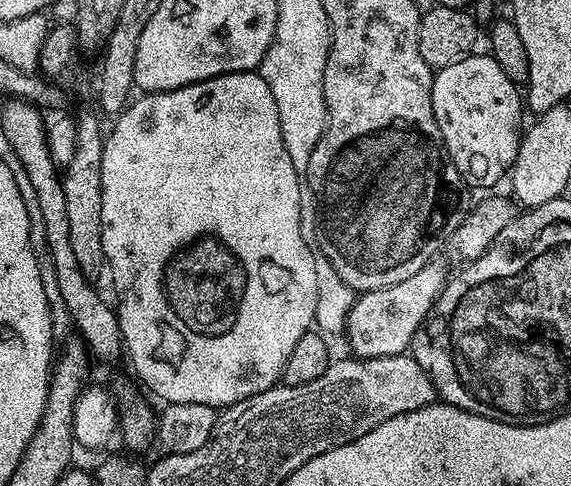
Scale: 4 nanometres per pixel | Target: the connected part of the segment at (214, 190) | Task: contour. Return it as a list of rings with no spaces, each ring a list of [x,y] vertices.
[[[253,70],[253,71],[250,71],[250,72],[227,72],[227,73],[226,73],[226,74],[222,74],[222,75],[221,75],[221,76],[215,76],[215,77],[214,77],[214,78],[210,78],[210,79],[209,79],[209,80],[203,80],[203,81],[202,81],[202,82],[198,82],[198,83],[197,83],[197,84],[191,84],[191,85],[190,85],[190,86],[182,86],[182,87],[181,87],[181,88],[179,88],[179,89],[178,89],[178,90],[170,90],[170,91],[169,91],[169,92],[149,92],[149,93],[147,93],[147,94],[144,94],[144,95],[141,95],[141,96],[140,96],[140,97],[139,97],[139,98],[140,98],[140,99],[141,99],[141,100],[136,100],[136,99],[133,99],[133,100],[132,100],[132,101],[131,101],[131,103],[129,103],[129,105],[128,105],[128,107],[127,107],[127,108],[125,108],[125,109],[124,109],[124,111],[123,111],[123,112],[121,112],[121,113],[120,113],[120,115],[119,115],[119,116],[117,116],[117,117],[115,117],[115,120],[114,120],[114,123],[113,123],[113,124],[116,124],[116,125],[114,125],[114,126],[113,126],[113,128],[112,128],[112,133],[110,133],[110,134],[109,134],[109,133],[107,133],[107,136],[106,136],[106,139],[105,139],[105,141],[104,141],[104,149],[103,149],[103,150],[102,150],[102,250],[103,250],[103,251],[104,251],[104,259],[105,259],[105,261],[106,261],[106,264],[107,264],[107,267],[109,267],[109,266],[110,266],[110,267],[112,267],[112,276],[113,276],[113,278],[114,278],[114,279],[116,279],[116,296],[117,296],[117,298],[118,298],[118,299],[120,299],[120,306],[119,306],[119,305],[118,305],[118,315],[119,315],[119,321],[120,321],[120,330],[121,330],[121,334],[122,334],[122,336],[123,336],[123,347],[124,347],[124,348],[125,348],[125,349],[126,349],[126,352],[129,352],[129,354],[130,354],[130,355],[132,355],[132,368],[133,368],[133,370],[134,370],[134,371],[136,371],[136,372],[137,372],[137,374],[138,374],[138,375],[140,375],[140,380],[141,380],[141,381],[140,381],[140,380],[139,380],[139,383],[140,383],[140,384],[141,384],[141,385],[143,385],[143,387],[144,387],[144,388],[145,388],[145,389],[147,389],[147,388],[146,388],[146,387],[148,387],[148,388],[149,388],[149,390],[150,390],[150,391],[152,391],[152,392],[153,392],[153,394],[154,394],[154,395],[156,395],[156,396],[161,396],[161,398],[162,398],[162,399],[161,399],[161,401],[164,401],[164,402],[167,402],[167,403],[169,403],[169,404],[173,404],[173,403],[174,403],[174,402],[198,402],[198,403],[199,403],[199,404],[201,404],[201,405],[202,405],[202,406],[210,406],[210,407],[211,407],[211,408],[214,408],[214,409],[217,409],[217,410],[223,410],[223,409],[225,409],[225,408],[228,408],[228,407],[229,407],[229,406],[230,406],[230,405],[232,405],[232,404],[237,404],[237,403],[238,403],[238,402],[242,402],[242,401],[243,401],[243,400],[245,400],[245,399],[246,399],[246,398],[250,398],[250,397],[251,397],[251,396],[253,396],[253,395],[254,395],[254,394],[262,394],[262,393],[263,393],[263,392],[265,392],[265,391],[266,391],[266,390],[270,390],[270,389],[271,389],[271,388],[275,388],[275,387],[277,387],[277,385],[279,385],[279,384],[280,384],[280,383],[281,383],[281,380],[282,380],[282,377],[283,377],[283,375],[284,375],[284,367],[285,367],[285,366],[286,366],[286,358],[290,358],[290,354],[291,354],[291,353],[292,353],[292,351],[293,351],[293,350],[294,350],[294,346],[295,346],[295,344],[296,344],[296,343],[298,343],[298,338],[302,338],[302,334],[306,334],[306,333],[307,333],[307,332],[308,332],[308,331],[310,331],[310,329],[311,329],[311,328],[312,328],[312,327],[313,327],[313,324],[314,324],[314,321],[315,321],[315,319],[316,319],[316,307],[317,307],[317,306],[318,306],[318,277],[317,277],[317,276],[315,276],[315,274],[314,274],[314,258],[315,258],[315,257],[316,257],[316,255],[317,255],[317,253],[316,253],[316,252],[315,252],[315,251],[314,251],[314,248],[313,248],[313,245],[312,245],[312,244],[311,244],[311,243],[310,243],[310,240],[309,240],[309,237],[308,237],[308,240],[307,240],[307,238],[306,238],[306,237],[304,237],[304,228],[303,228],[303,226],[302,226],[302,225],[300,225],[300,215],[302,215],[302,209],[301,209],[301,207],[300,207],[300,189],[301,189],[301,187],[302,187],[302,176],[301,176],[301,173],[298,173],[298,172],[296,172],[296,171],[295,171],[295,170],[294,170],[294,162],[290,162],[290,154],[289,154],[289,153],[288,153],[288,151],[287,151],[287,150],[286,150],[286,142],[282,142],[282,126],[281,126],[281,125],[280,125],[280,123],[279,123],[279,122],[278,122],[278,105],[277,105],[277,104],[276,104],[276,103],[274,103],[274,94],[270,94],[270,86],[266,86],[266,82],[265,82],[265,81],[264,81],[264,80],[263,80],[263,79],[262,79],[262,78],[261,78],[261,77],[260,77],[260,73],[259,73],[259,71],[256,71],[256,70]]]

